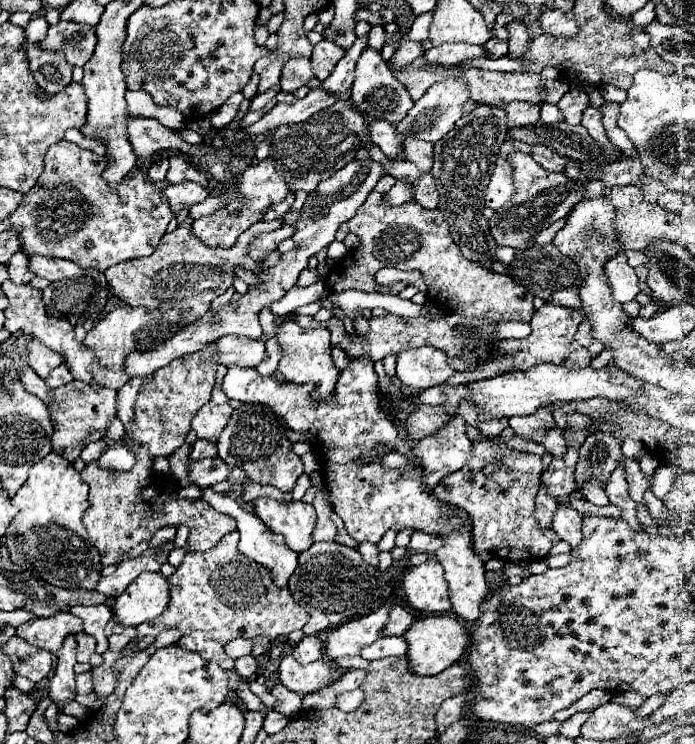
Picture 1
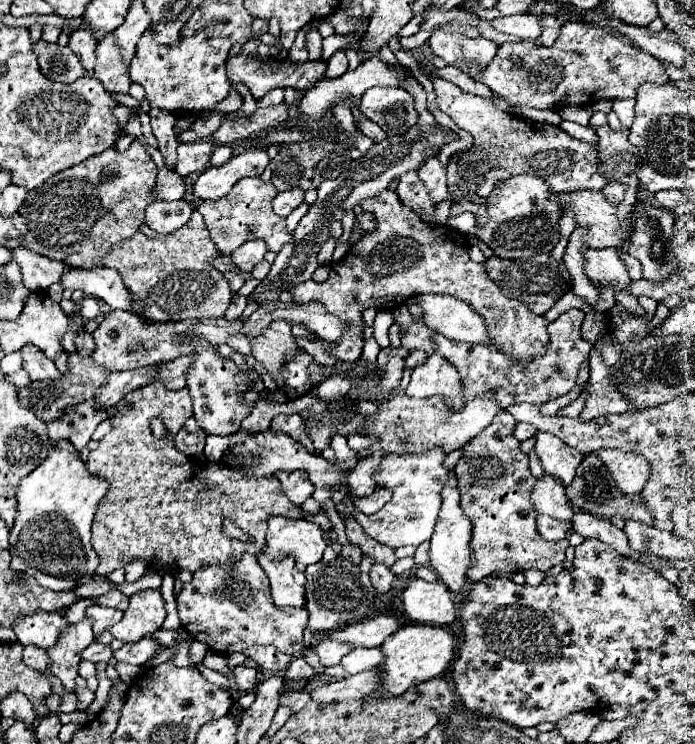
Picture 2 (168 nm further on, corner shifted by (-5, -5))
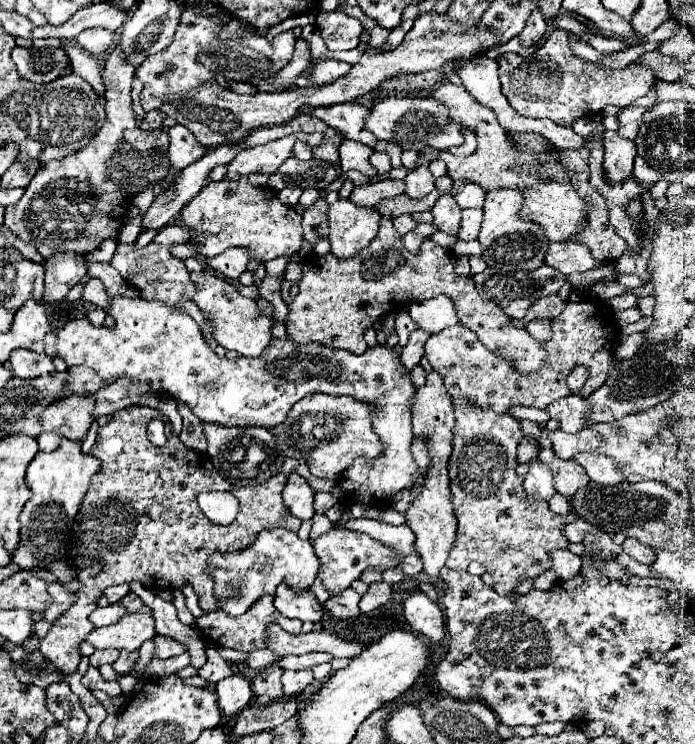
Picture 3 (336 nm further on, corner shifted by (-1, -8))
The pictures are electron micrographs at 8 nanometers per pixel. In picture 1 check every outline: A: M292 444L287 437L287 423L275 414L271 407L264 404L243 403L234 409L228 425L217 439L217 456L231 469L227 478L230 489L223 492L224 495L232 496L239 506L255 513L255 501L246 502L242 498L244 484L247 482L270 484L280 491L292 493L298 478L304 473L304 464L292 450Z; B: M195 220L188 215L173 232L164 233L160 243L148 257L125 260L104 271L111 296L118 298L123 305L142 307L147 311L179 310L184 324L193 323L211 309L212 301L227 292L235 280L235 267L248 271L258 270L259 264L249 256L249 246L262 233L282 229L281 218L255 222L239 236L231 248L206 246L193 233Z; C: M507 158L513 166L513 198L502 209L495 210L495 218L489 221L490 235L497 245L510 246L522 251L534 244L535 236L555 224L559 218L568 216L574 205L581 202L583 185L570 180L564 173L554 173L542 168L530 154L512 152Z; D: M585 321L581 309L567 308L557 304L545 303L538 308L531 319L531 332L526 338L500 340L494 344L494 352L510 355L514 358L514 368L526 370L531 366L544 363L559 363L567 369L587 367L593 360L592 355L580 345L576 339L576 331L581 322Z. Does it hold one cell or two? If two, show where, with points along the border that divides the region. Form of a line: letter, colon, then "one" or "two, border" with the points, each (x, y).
A: two, border (231, 469), (234, 466), (243, 469), (251, 481)
B: one
C: one
D: one

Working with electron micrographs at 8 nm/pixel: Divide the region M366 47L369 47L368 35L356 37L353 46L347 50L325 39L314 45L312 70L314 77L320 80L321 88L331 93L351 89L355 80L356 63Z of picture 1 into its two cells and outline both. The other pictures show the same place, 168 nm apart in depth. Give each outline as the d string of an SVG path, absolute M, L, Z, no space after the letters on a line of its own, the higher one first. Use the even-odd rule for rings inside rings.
M368 35L356 37L353 46L345 50L344 56L336 64L332 74L321 82L321 88L329 90L331 93L341 93L343 90L351 89L355 80L356 63L366 47L369 47Z
M325 39L318 42L316 46L314 45L311 55L314 77L318 78L320 82L324 82L332 74L344 53L343 48Z

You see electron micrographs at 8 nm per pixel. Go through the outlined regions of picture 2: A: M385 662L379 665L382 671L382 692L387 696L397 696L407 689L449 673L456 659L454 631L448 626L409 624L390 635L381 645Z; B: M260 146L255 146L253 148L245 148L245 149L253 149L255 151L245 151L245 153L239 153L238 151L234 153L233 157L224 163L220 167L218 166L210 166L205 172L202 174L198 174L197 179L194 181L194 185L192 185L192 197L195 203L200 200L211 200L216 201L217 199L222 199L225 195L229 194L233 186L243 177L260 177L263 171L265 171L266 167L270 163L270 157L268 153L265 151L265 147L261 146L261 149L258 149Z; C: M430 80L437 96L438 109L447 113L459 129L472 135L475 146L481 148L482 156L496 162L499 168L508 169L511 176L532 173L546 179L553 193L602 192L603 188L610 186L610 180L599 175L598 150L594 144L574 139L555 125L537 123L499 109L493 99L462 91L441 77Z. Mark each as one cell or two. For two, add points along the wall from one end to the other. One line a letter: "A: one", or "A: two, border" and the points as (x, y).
A: one
B: one
C: one

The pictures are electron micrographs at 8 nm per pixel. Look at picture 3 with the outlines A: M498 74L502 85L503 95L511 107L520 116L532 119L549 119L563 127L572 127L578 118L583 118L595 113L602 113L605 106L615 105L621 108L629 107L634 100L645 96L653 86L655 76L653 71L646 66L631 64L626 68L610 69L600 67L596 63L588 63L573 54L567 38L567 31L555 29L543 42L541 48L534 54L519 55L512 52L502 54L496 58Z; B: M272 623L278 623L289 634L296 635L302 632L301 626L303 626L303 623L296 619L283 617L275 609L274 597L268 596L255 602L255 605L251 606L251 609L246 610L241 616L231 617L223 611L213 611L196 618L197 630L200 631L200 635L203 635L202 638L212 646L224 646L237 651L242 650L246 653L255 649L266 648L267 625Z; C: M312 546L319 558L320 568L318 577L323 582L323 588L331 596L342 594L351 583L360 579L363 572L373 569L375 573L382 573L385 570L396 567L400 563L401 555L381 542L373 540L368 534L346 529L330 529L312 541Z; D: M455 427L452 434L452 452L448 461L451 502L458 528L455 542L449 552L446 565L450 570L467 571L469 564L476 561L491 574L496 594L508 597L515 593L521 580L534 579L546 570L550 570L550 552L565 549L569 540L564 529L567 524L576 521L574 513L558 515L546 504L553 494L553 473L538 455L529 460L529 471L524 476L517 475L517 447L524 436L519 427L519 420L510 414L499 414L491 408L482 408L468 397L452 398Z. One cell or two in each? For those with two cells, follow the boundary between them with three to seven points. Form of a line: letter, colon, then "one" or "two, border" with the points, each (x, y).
A: one
B: one
C: one
D: two, border (524, 476), (522, 485), (527, 495), (530, 498), (545, 501)

